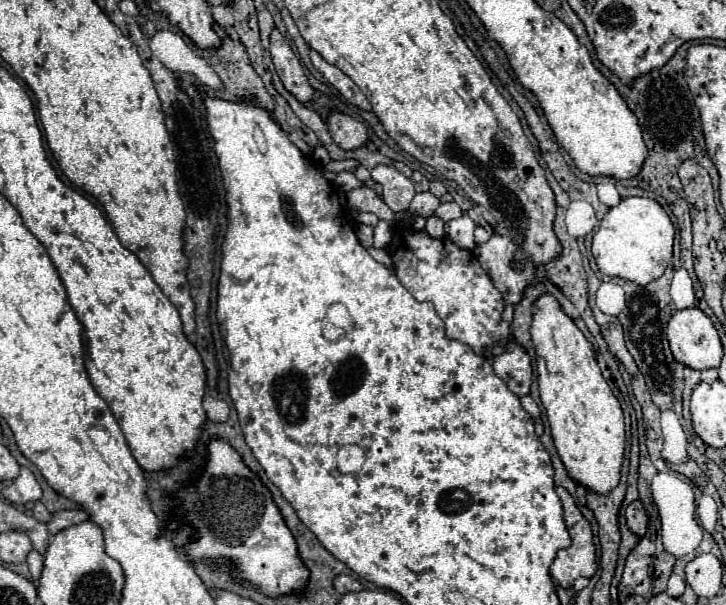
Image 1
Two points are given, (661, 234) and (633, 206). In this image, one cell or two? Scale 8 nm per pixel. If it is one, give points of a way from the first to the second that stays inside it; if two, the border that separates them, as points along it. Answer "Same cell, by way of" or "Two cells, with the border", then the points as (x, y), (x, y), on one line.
Same cell, by way of (644, 228)

